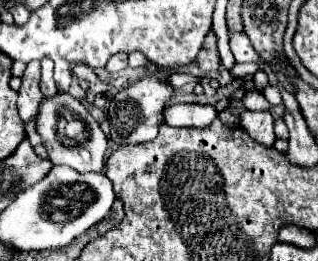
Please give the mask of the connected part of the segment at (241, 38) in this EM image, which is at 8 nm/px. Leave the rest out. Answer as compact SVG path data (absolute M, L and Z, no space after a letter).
M229 32L229 46L231 46L231 52L237 62L257 62L259 60L257 52L253 50L253 46L251 46L249 38L245 38L245 34Z

